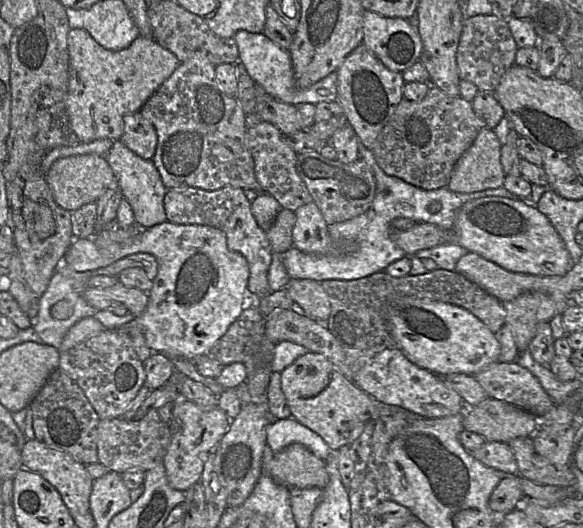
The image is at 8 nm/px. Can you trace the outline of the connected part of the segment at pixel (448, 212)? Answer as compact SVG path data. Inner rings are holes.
M359 140L357 145L359 158L370 167L375 177L375 197L370 208L363 214L346 221L327 224L328 232L332 239L351 240L357 244L357 249L346 255L330 255L305 253L295 247L291 247L281 254L289 279L310 279L318 282L332 279L353 280L383 271L390 263L407 256L405 251L398 247L390 238L391 222L395 218L409 218L416 223L429 223L453 232L454 221L459 209L466 202L476 198L500 196L513 200L522 200L529 205L536 206L530 200L530 197L519 198L503 186L473 193L453 192L447 186L435 190L425 190L413 186L397 177L384 173L377 164L371 150L367 149ZM433 201L439 202L441 205L441 209L434 214L428 211L428 206Z

